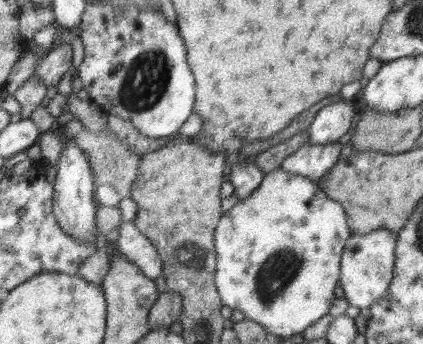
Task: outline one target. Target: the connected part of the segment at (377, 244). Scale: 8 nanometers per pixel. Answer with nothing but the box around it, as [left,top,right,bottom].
[339,230,396,308]

